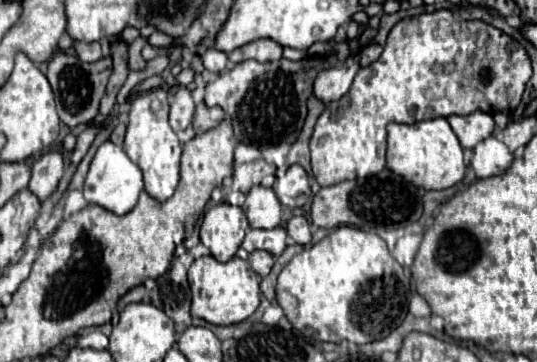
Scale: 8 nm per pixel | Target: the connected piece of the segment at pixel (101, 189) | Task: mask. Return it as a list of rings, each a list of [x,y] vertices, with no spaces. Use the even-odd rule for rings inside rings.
[[[110,140],[104,142],[96,156],[92,158],[92,164],[90,164],[90,170],[88,170],[88,176],[86,176],[86,182],[84,182],[84,198],[90,202],[90,204],[98,204],[102,206],[104,210],[110,210],[112,214],[128,214],[140,192],[142,192],[144,184],[142,184],[142,172],[138,170],[138,166],[126,156],[126,152],[112,144]]]

